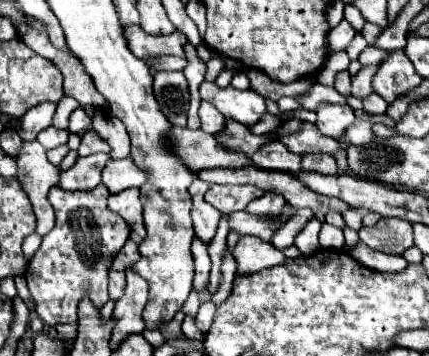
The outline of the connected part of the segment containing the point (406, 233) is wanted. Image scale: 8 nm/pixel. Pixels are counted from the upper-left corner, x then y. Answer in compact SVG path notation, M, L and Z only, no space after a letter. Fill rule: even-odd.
M383 217L375 227L363 227L359 231L359 237L367 247L383 251L387 255L403 255L403 251L413 247L411 223L397 217Z

